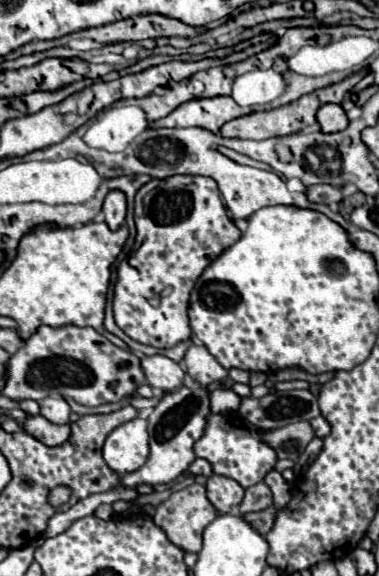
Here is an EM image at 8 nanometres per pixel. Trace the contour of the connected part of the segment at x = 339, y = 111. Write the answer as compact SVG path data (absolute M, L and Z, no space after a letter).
M327 103L317 111L317 121L319 121L319 127L321 127L323 133L343 131L347 127L347 123L349 123L343 107L333 105L333 103Z

